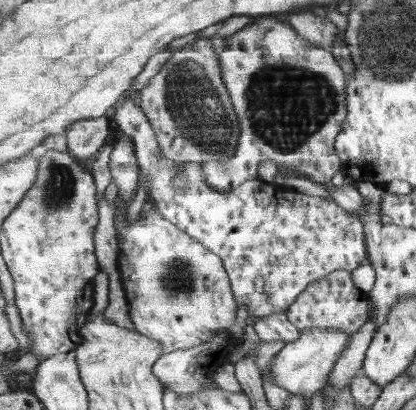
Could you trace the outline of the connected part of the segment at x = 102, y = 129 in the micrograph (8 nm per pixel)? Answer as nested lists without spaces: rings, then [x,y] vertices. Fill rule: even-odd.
[[[110,117],[86,119],[75,122],[67,130],[67,148],[75,158],[90,158],[108,142],[110,136]]]

